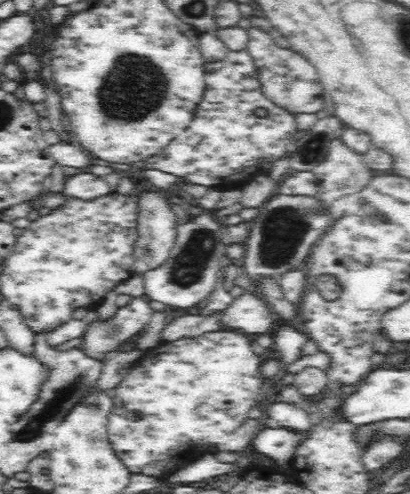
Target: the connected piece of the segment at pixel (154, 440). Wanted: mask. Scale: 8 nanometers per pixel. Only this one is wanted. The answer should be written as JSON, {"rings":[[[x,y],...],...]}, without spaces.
{"rings":[[[225,330],[204,332],[197,338],[181,338],[146,350],[123,374],[117,386],[109,390],[112,406],[105,417],[105,432],[113,454],[133,474],[161,476],[159,472],[145,470],[153,468],[155,460],[163,456],[167,458],[187,452],[189,444],[219,444],[221,440],[215,436],[219,432],[235,432],[255,405],[263,382],[259,356],[251,336]]]}

